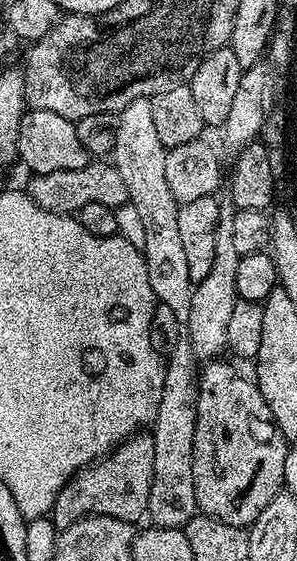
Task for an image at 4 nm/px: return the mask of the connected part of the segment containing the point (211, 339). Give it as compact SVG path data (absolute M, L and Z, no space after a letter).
M225 207L221 211L221 222L217 225L215 235L215 259L211 262L211 271L207 279L196 282L191 295L191 319L187 326L189 342L193 348L194 358L217 359L227 349L227 327L231 316L231 310L239 299L236 291L235 275L239 268L239 251L231 240L231 223L234 210Z

